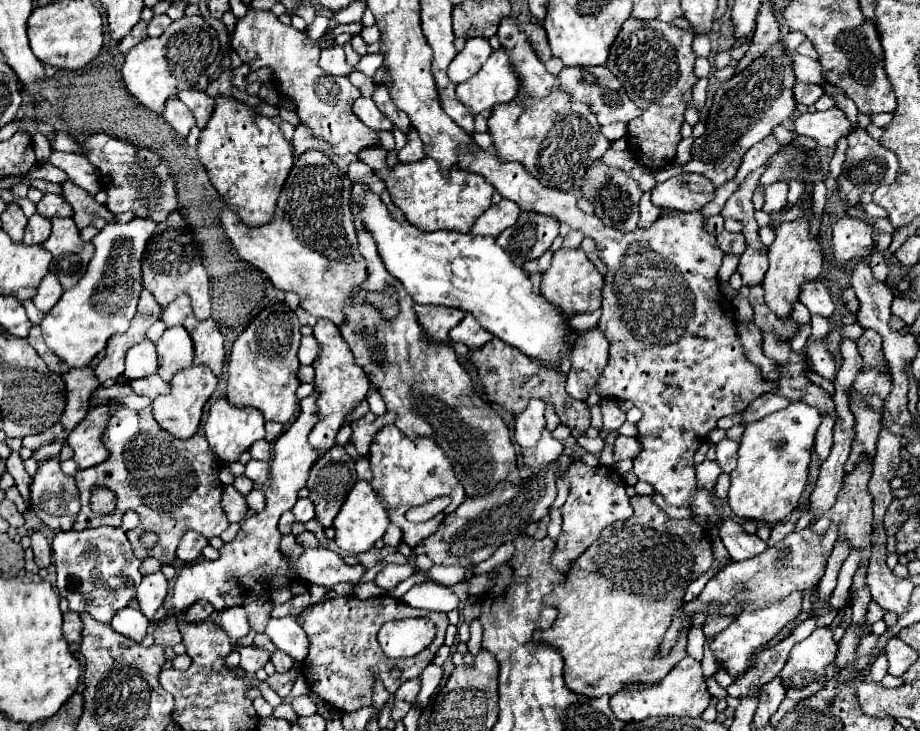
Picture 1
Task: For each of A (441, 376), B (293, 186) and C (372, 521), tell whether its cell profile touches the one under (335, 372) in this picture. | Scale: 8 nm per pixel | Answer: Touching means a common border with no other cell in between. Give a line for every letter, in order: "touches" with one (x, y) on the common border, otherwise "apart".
A: touches (353, 355)
B: touches (328, 320)
C: apart

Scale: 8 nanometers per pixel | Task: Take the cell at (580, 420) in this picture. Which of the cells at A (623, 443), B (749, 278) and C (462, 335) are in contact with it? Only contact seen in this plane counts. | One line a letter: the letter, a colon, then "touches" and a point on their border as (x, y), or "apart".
A: apart
B: apart
C: touches (483, 345)

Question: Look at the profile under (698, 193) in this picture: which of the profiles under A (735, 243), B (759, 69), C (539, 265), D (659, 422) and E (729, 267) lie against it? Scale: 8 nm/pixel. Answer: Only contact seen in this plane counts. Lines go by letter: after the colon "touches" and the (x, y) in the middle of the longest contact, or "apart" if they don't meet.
A: apart
B: touches (702, 174)
C: apart
D: touches (681, 211)
E: apart

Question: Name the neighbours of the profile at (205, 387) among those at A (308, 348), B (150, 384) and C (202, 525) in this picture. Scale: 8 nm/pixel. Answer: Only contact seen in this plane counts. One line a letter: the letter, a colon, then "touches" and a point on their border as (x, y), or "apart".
A: apart
B: touches (163, 394)
C: touches (167, 430)

